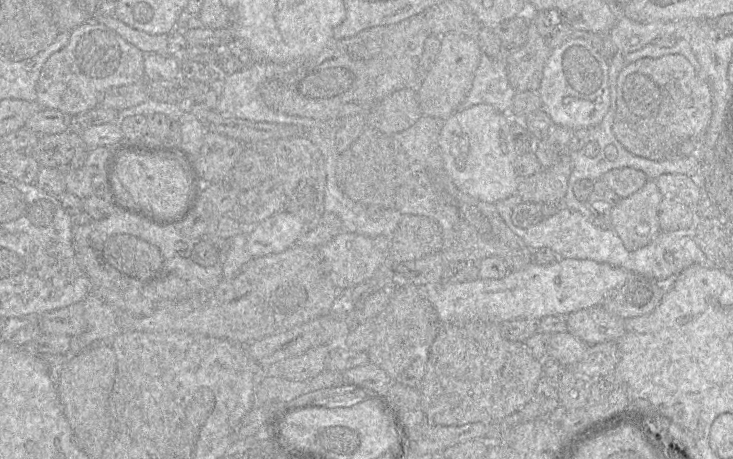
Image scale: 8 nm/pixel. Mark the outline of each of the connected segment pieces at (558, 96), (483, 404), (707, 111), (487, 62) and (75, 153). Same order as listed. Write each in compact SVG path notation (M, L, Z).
M570 39L552 49L538 90L545 111L556 126L572 130L598 125L610 108L609 64L585 39Z
M470 321L465 324L441 324L433 341L426 372L419 387L420 408L431 424L461 426L468 423L500 423L535 397L539 379L543 376L542 362L537 360L523 342L504 338L500 324Z
M665 55L660 58L641 58L631 64L627 64L623 67L617 78L617 102L616 113L613 123L613 133L622 146L630 153L651 159L651 160L664 160L670 157L684 157L678 156L679 145L688 139L700 139L706 132L712 115L712 96L710 88L707 83L702 80L696 73L692 64L682 55Z
M482 54L471 90L459 109L489 104L499 112L509 114L515 94L507 77L505 56L490 58Z
M65 131L40 136L30 154L41 168L54 168L65 174L81 169L89 151L81 133Z

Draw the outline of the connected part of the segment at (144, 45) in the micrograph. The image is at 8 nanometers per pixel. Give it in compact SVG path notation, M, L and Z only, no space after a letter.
M98 12L92 21L112 29L143 53L178 57L188 45L183 35L183 29L175 28L167 34L152 35L126 25L115 16L105 16Z

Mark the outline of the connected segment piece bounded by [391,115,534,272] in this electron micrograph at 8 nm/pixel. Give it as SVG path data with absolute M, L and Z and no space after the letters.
M422 115L408 129L391 135L396 169L395 209L402 215L426 216L438 223L443 238L440 252L447 263L499 257L505 261L509 271L516 272L525 268L533 262L534 251L506 225L495 208L495 203L484 202L462 192L447 173L439 146L441 124L431 116Z

